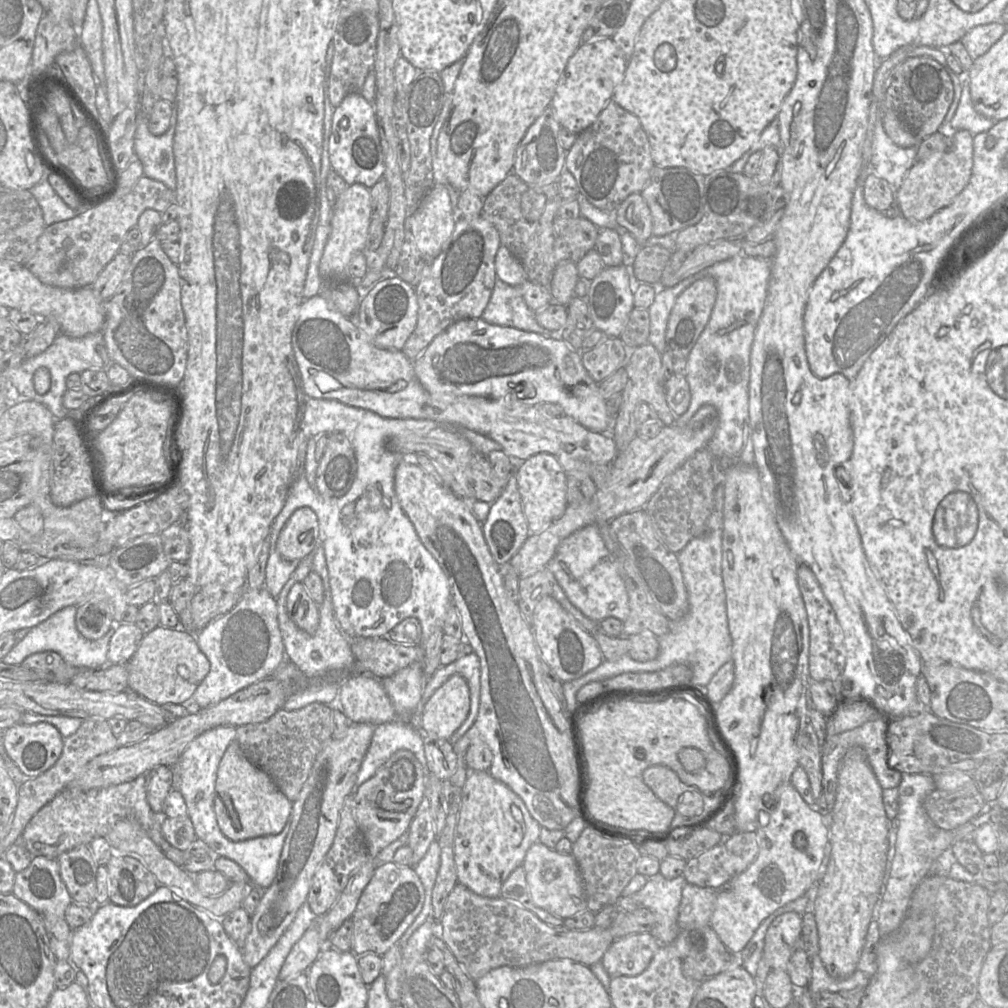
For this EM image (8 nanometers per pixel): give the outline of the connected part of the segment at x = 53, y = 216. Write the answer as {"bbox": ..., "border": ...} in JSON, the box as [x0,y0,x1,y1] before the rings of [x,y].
{"bbox":[29,170,77,226],"border":[[[45,170],[42,180],[29,190],[42,209],[46,226],[72,219],[77,215],[77,212],[70,208],[51,187],[47,181],[48,175]]]}

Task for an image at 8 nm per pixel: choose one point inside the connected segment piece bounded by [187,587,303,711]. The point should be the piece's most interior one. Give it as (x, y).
(244, 646)

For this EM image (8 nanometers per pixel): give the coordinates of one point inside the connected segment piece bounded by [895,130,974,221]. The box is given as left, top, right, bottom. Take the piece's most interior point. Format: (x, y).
(930, 184)

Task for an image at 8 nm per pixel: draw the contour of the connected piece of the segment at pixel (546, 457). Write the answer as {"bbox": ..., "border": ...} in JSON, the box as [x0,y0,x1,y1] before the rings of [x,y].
{"bbox":[517,452,567,534],"border":[[[541,452],[525,459],[517,469],[517,483],[530,534],[540,532],[565,512],[567,473],[554,455]]]}

